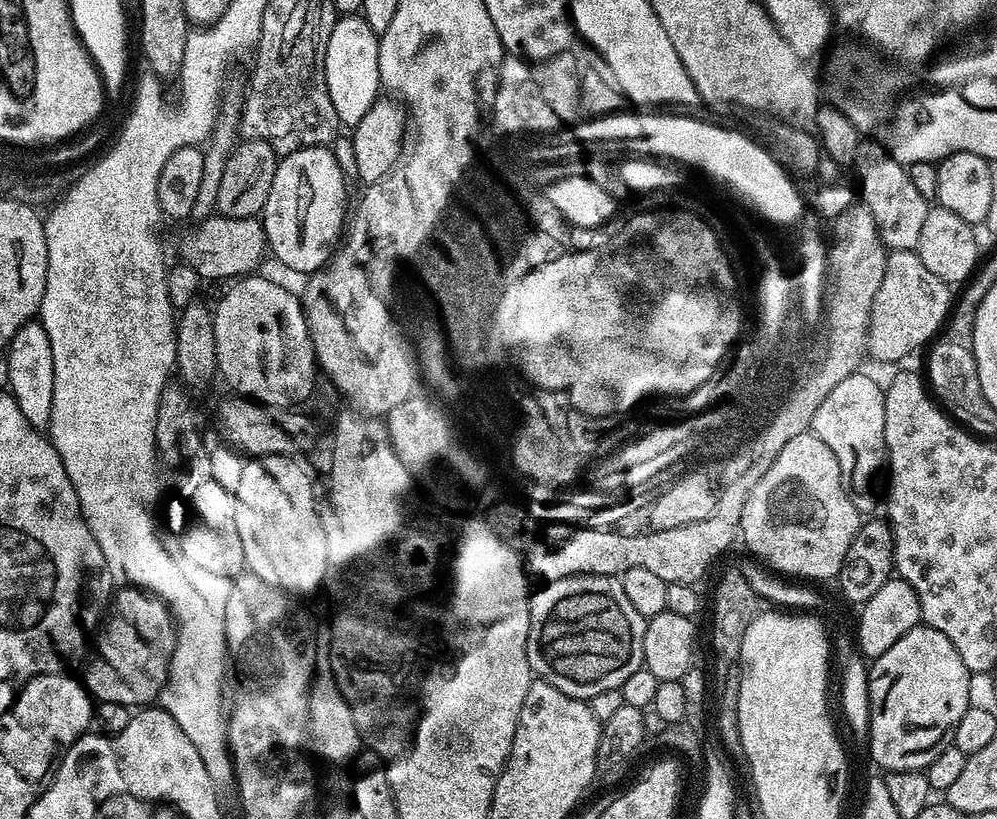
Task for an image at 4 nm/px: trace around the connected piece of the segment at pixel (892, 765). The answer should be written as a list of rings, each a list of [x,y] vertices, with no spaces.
[[[927,626],[911,628],[886,654],[871,661],[869,678],[869,730],[866,737],[868,752],[878,767],[889,772],[918,772],[926,770],[942,750],[952,744],[954,730],[962,714],[966,714],[970,702],[970,678],[962,654],[954,650],[954,642],[938,630]]]

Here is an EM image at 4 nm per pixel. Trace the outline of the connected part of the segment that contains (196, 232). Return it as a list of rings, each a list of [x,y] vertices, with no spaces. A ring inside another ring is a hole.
[[[215,214],[191,225],[193,228],[180,240],[179,259],[190,265],[201,281],[243,278],[255,273],[269,255],[268,239],[264,233],[264,225],[255,216],[250,218],[230,218]]]

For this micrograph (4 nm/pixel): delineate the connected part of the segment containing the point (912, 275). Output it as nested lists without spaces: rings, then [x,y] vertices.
[[[889,251],[886,274],[882,286],[874,298],[870,330],[868,331],[868,350],[871,359],[892,364],[911,352],[923,349],[944,327],[954,304],[954,292],[950,285],[938,274],[926,270],[919,251]]]

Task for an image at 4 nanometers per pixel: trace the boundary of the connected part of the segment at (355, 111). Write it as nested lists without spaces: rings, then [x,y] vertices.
[[[344,14],[337,19],[334,30],[330,34],[330,42],[326,46],[326,58],[324,59],[324,77],[326,78],[326,90],[330,90],[330,102],[334,102],[334,114],[338,114],[341,125],[354,126],[366,118],[366,110],[370,110],[372,103],[381,95],[382,85],[378,74],[378,50],[380,49],[380,37],[364,21],[363,15]]]

